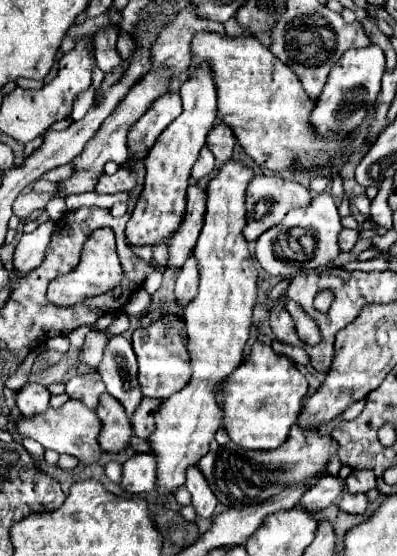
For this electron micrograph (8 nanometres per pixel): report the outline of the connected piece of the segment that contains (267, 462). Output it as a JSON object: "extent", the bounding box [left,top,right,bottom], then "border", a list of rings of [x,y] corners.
{"extent":[197,424,337,508],"border":[[[295,424],[289,432],[287,442],[277,450],[259,452],[229,442],[225,446],[219,446],[217,450],[207,452],[207,456],[203,456],[197,466],[221,504],[229,508],[245,508],[251,504],[259,504],[273,494],[279,494],[291,482],[315,482],[325,472],[327,462],[335,452],[337,442],[333,438],[321,436],[319,432],[303,430]]]}

